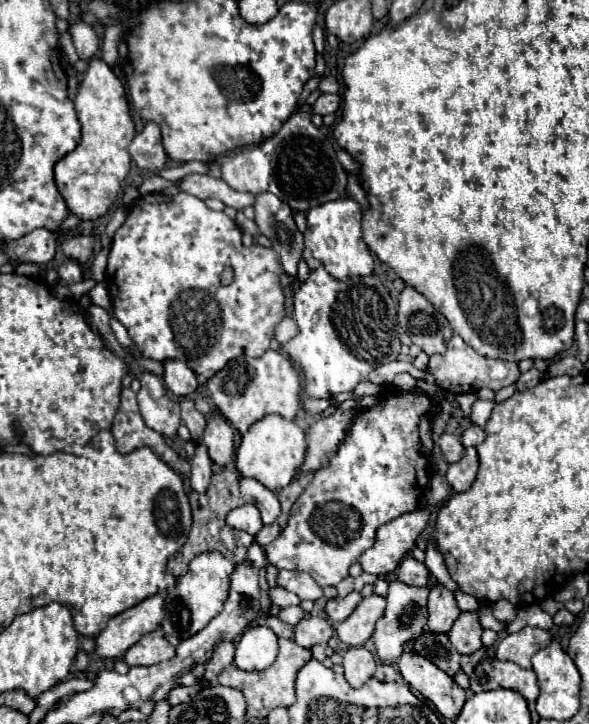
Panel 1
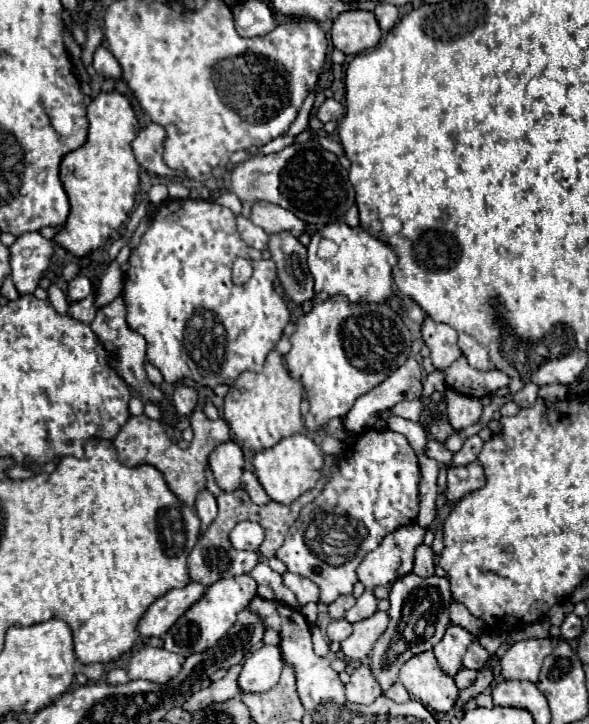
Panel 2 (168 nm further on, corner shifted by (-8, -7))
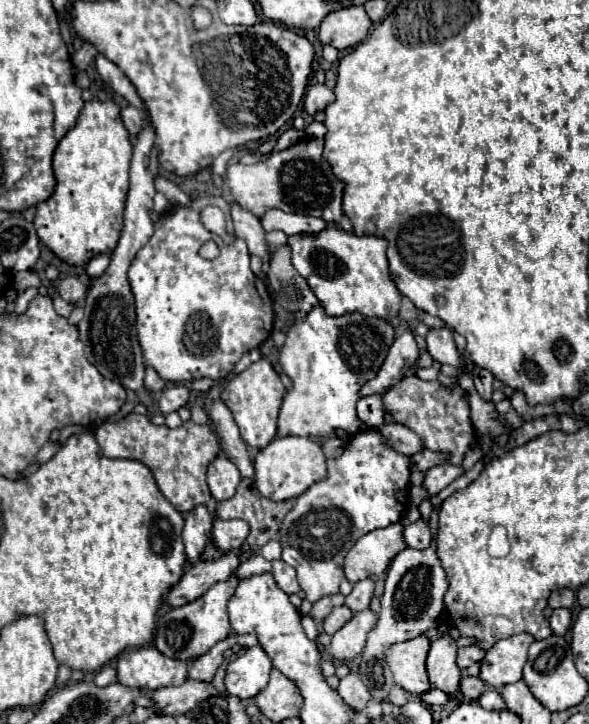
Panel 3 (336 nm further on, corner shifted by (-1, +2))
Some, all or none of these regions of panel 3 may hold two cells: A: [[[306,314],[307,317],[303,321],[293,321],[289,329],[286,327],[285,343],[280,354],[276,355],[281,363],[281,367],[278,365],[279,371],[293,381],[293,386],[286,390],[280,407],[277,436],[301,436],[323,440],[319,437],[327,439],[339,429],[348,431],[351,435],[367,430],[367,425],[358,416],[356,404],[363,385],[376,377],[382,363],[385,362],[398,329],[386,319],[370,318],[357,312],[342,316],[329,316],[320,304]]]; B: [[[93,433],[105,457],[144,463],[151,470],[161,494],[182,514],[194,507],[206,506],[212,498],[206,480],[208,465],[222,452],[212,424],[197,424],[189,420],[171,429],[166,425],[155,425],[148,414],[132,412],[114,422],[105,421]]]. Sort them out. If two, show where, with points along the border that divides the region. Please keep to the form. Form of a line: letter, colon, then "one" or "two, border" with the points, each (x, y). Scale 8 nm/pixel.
A: one
B: one

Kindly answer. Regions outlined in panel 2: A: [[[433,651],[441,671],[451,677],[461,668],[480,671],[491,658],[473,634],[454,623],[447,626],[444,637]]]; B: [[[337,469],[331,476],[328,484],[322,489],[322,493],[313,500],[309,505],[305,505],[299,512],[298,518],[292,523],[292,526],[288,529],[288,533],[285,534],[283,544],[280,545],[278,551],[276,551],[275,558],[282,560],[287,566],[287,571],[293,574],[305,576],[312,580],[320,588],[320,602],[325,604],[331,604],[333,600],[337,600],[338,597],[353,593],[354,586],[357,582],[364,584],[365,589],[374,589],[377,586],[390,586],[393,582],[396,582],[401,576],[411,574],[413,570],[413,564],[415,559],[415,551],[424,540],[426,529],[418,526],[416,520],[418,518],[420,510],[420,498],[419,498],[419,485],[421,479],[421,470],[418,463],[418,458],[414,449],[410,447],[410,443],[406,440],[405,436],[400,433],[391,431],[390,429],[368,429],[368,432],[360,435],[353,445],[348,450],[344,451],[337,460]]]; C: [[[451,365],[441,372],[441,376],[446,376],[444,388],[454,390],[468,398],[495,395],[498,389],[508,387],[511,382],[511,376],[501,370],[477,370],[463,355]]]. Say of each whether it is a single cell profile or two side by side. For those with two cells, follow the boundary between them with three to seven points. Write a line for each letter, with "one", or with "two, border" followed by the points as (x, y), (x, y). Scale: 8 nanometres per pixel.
A: two, border (475, 637), (461, 657), (463, 667)
B: two, border (414, 523), (397, 527), (359, 562), (356, 569), (356, 577), (359, 580)
C: one

